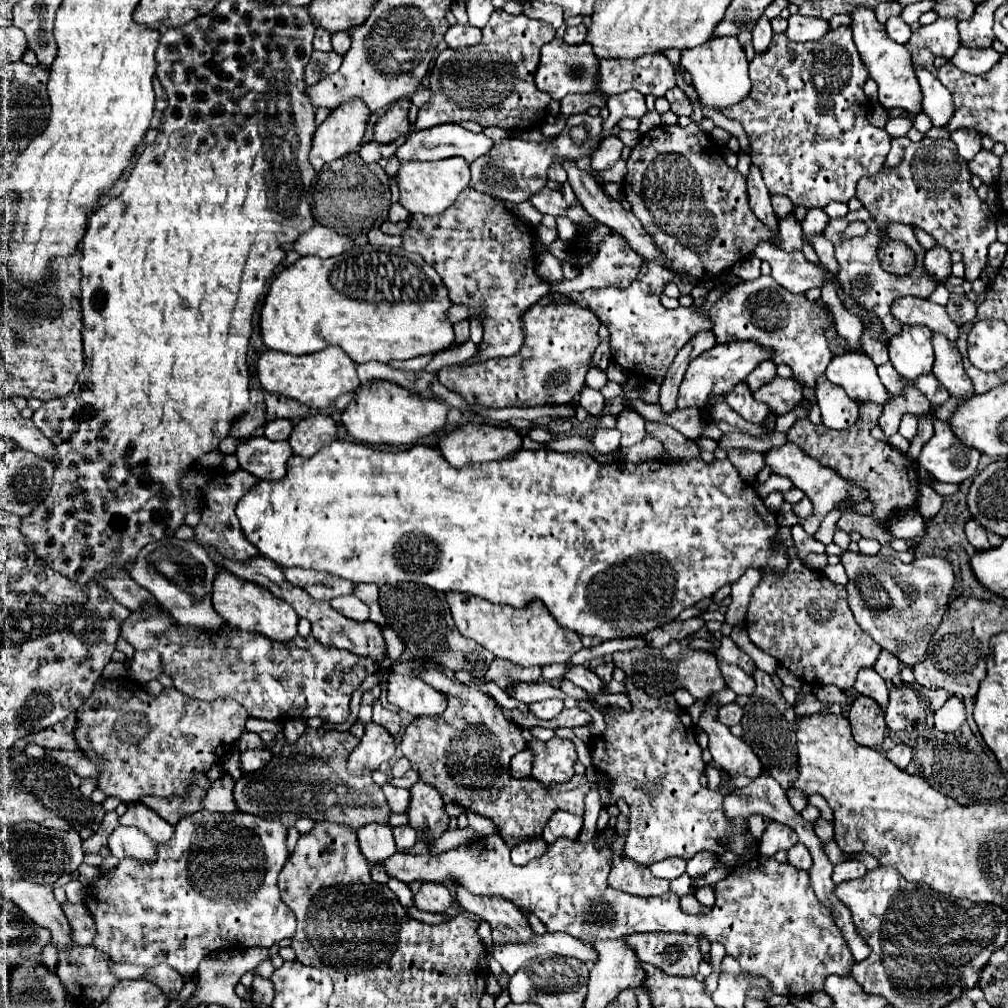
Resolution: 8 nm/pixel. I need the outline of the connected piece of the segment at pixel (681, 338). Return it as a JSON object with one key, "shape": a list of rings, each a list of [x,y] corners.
{"shape":[[[647,261],[643,271],[639,271],[637,279],[625,289],[587,289],[583,291],[583,299],[587,301],[589,309],[599,317],[599,321],[611,333],[611,355],[613,361],[619,363],[629,375],[653,379],[663,377],[669,369],[671,361],[675,359],[677,351],[701,329],[711,329],[709,319],[701,319],[697,307],[677,307],[673,311],[665,309],[659,301],[663,285],[671,281],[671,273],[657,265],[655,261]]]}

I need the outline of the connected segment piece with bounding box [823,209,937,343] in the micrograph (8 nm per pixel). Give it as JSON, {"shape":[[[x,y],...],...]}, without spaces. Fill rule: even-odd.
{"shape":[[[859,209],[855,213],[839,217],[839,219],[829,219],[829,225],[823,231],[823,235],[835,245],[835,259],[839,263],[839,271],[835,273],[835,277],[841,283],[845,295],[849,299],[853,299],[859,307],[863,307],[867,313],[871,313],[873,317],[877,317],[881,321],[879,339],[883,343],[889,343],[891,337],[899,335],[899,331],[903,329],[903,323],[891,313],[891,303],[895,299],[899,299],[899,297],[905,297],[905,295],[915,295],[919,299],[927,299],[935,291],[935,287],[937,287],[937,283],[935,283],[935,279],[931,279],[931,275],[923,275],[923,255],[925,255],[925,249],[921,247],[921,259],[917,259],[917,267],[909,275],[893,277],[891,273],[885,273],[881,269],[881,265],[879,265],[877,249],[875,249],[875,241],[879,241],[879,229],[877,229],[877,223],[873,221],[873,217],[869,215],[867,209]],[[853,221],[863,221],[867,225],[867,229],[869,229],[867,235],[853,237],[853,239],[843,239],[841,233]]]}

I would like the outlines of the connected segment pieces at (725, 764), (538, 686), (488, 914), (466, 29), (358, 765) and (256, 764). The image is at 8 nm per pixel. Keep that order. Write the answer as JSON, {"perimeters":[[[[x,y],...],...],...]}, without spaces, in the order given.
{"perimeters":[[[[705,705],[699,721],[701,729],[709,735],[709,751],[713,759],[731,777],[743,775],[749,779],[757,779],[763,771],[759,757],[755,755],[755,751],[751,751],[751,747],[747,747],[747,743],[743,743],[743,739],[735,737],[729,731],[729,727],[719,723],[715,719],[715,713],[717,713],[717,707]]],[[[519,683],[519,687],[515,687],[515,691],[505,691],[509,697],[523,701],[523,703],[535,703],[535,701],[543,701],[543,699],[565,699],[565,693],[561,689],[551,687],[549,683]]],[[[459,885],[455,891],[455,899],[461,903],[461,907],[465,911],[475,913],[479,919],[489,923],[493,945],[525,943],[533,937],[533,929],[531,929],[527,917],[511,901],[505,901],[501,897],[471,895],[467,889],[463,889]]],[[[453,25],[445,33],[445,43],[451,49],[471,47],[471,45],[477,45],[479,41],[481,41],[481,31],[471,25]]],[[[371,721],[365,723],[365,735],[349,755],[347,767],[351,773],[361,773],[363,767],[377,769],[383,761],[389,761],[393,753],[395,753],[395,737],[387,735],[383,727]]],[[[249,749],[239,755],[243,773],[253,773],[253,771],[261,769],[263,765],[267,765],[269,759],[271,759],[271,751],[267,751],[267,749]]]]}

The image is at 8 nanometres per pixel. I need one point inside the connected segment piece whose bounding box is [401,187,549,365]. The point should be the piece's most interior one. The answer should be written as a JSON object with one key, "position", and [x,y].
{"position":[481,250]}

